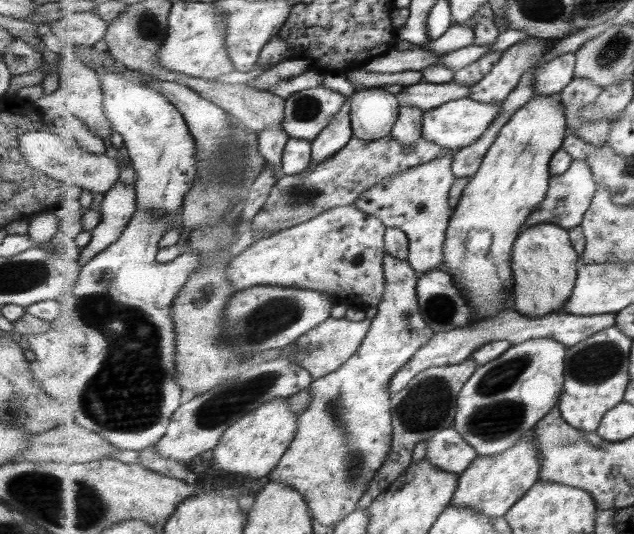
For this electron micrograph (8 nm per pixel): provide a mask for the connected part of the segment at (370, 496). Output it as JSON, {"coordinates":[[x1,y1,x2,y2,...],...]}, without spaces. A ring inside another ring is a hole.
{"coordinates":[[470,357,458,365,430,367,419,373,410,383,398,393,392,395,394,442,385,465,369,483,369,490,358,502,357,509,367,509,372,502,396,482,412,463,414,449,420,442,430,440,443,429,454,428,457,417,458,396,470,377,480,367,478,362]]}

